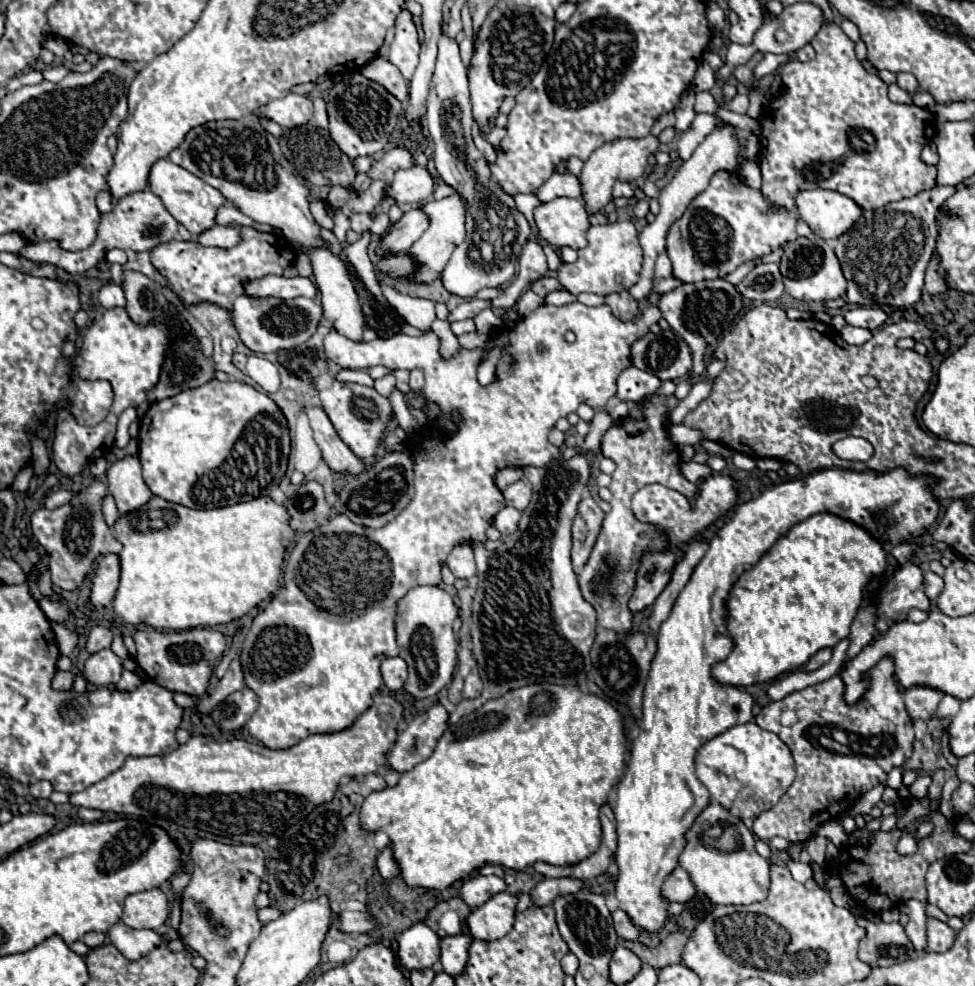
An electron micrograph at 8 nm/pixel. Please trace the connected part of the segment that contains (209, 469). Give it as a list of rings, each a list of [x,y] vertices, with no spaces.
[[[213,380],[197,390],[183,390],[173,398],[153,402],[141,418],[137,438],[143,480],[149,490],[187,508],[223,508],[267,496],[283,480],[291,452],[289,426],[281,408],[267,394],[239,380]]]

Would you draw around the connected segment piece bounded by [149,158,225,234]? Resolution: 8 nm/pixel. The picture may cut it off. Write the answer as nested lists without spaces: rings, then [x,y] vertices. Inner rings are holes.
[[[157,160],[151,166],[149,172],[149,190],[161,198],[163,206],[167,208],[167,212],[179,222],[183,224],[191,234],[201,234],[203,230],[211,228],[215,222],[215,214],[217,208],[225,204],[225,198],[219,190],[215,190],[213,186],[209,186],[207,182],[203,182],[201,178],[197,178],[195,174],[187,172],[185,168],[173,164],[171,160]]]

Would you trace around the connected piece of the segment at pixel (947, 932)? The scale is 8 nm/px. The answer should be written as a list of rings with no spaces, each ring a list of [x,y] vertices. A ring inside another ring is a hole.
[[[929,918],[927,920],[927,950],[929,952],[945,952],[953,946],[957,932],[949,928],[945,922]]]

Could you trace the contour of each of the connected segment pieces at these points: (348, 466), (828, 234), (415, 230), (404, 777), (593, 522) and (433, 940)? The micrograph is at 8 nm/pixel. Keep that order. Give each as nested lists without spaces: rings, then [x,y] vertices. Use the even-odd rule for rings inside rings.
[[[309,406],[307,416],[309,416],[309,424],[313,428],[313,434],[315,434],[315,442],[321,448],[323,460],[329,464],[331,470],[343,472],[343,474],[359,474],[365,470],[363,462],[339,438],[329,416],[325,414],[325,410],[321,406]]]
[[[821,188],[797,194],[797,210],[809,228],[825,240],[839,238],[861,216],[861,208],[851,198]]]
[[[421,208],[407,210],[403,218],[397,224],[393,224],[391,232],[379,242],[377,256],[407,252],[417,242],[417,238],[427,230],[427,226],[429,218],[425,218],[425,212]]]
[[[531,684],[519,690],[511,690],[501,698],[489,700],[479,710],[463,716],[457,724],[451,724],[451,728],[445,730],[445,734],[439,738],[433,754],[427,760],[419,762],[409,772],[401,772],[401,778],[393,788],[387,786],[385,790],[369,794],[361,806],[361,816],[359,816],[361,830],[385,832],[391,838],[393,858],[399,866],[399,872],[405,884],[417,886],[417,888],[429,888],[429,890],[445,890],[453,882],[471,876],[475,870],[479,870],[485,864],[499,864],[503,868],[513,868],[513,870],[525,870],[527,866],[533,866],[539,860],[555,866],[577,864],[599,848],[599,842],[601,842],[599,808],[603,802],[607,802],[607,794],[611,786],[621,778],[625,770],[625,754],[627,754],[627,742],[623,732],[623,718],[609,702],[593,694],[583,694],[577,686]],[[509,702],[517,702],[517,706],[509,708]]]
[[[585,496],[579,502],[577,508],[577,516],[573,520],[573,566],[579,570],[581,566],[585,566],[585,562],[589,560],[589,554],[597,542],[597,534],[601,530],[601,522],[603,522],[605,512],[599,508],[599,504],[591,498]]]
[[[423,922],[399,936],[399,960],[407,970],[439,966],[439,936]]]

